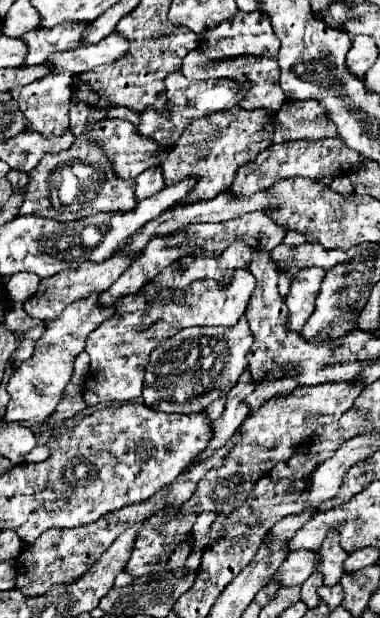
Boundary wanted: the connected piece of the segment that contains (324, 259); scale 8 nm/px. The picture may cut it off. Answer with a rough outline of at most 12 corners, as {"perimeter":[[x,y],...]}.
{"perimeter":[[302,244],[272,250],[278,268],[292,274],[306,266],[332,268],[346,260],[344,250]]}

